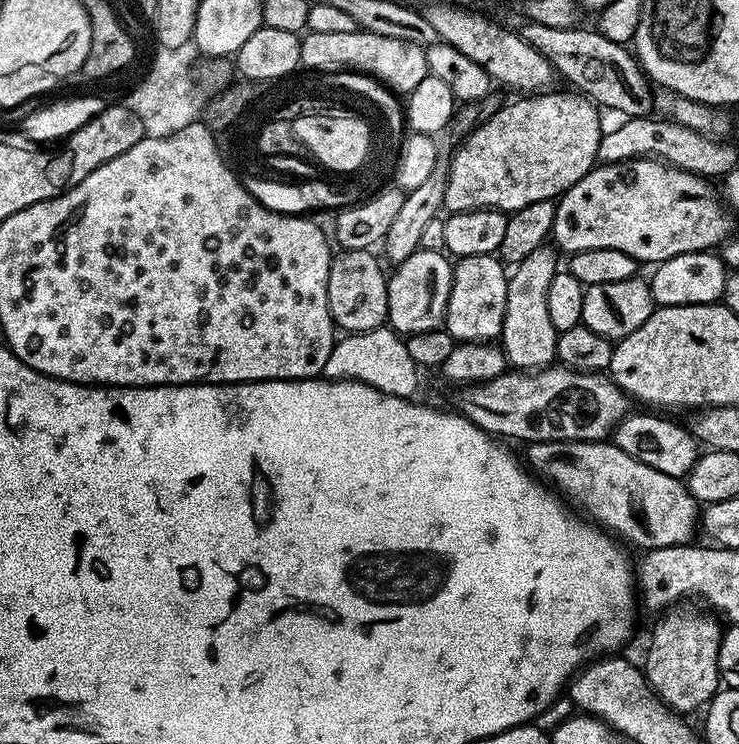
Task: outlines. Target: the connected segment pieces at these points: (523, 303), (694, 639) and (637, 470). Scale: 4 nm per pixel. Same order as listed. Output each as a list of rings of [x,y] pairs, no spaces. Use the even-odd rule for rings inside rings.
[[[545,246],[522,258],[522,262],[511,269],[506,290],[506,314],[502,318],[498,343],[513,369],[539,370],[549,367],[556,360],[558,333],[554,322],[550,322],[550,309],[546,306],[550,282],[554,282],[558,271],[556,256],[558,252],[555,247]]]
[[[673,607],[659,617],[661,620],[648,640],[642,671],[663,704],[673,712],[689,714],[695,708],[703,709],[721,687],[718,650],[722,628],[710,617],[699,616],[694,609],[682,607]]]
[[[607,439],[547,440],[541,444],[529,443],[527,448],[527,467],[541,481],[551,485],[577,513],[583,514],[591,523],[607,530],[625,545],[633,544],[637,550],[647,550],[687,544],[693,539],[692,531],[698,528],[698,501],[688,493],[688,485],[681,477],[662,474],[662,470],[654,470],[654,466],[638,462],[638,458],[630,458],[626,450]]]

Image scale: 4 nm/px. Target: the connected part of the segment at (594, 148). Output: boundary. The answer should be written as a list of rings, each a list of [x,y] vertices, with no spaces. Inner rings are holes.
[[[547,91],[545,94],[528,94],[523,98],[516,100],[508,105],[501,105],[495,114],[486,119],[473,132],[468,134],[461,142],[460,148],[455,152],[450,164],[448,164],[447,188],[443,207],[449,213],[453,212],[477,212],[480,208],[495,208],[497,212],[511,214],[522,210],[522,206],[530,206],[530,202],[542,202],[543,200],[556,200],[568,191],[570,186],[574,186],[587,174],[588,171],[597,163],[596,155],[598,154],[598,142],[602,135],[600,128],[601,109],[593,104],[591,100],[580,94],[568,92]]]

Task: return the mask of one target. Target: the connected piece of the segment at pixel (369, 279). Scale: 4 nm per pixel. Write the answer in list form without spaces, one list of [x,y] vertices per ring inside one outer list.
[[[367,248],[340,250],[333,255],[326,294],[333,325],[341,333],[366,332],[385,327],[388,318],[388,276],[383,267],[381,257]]]

